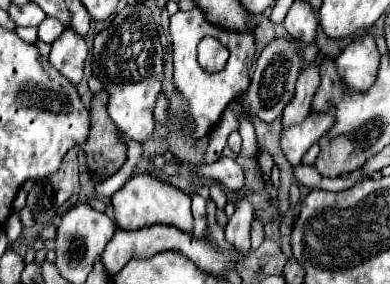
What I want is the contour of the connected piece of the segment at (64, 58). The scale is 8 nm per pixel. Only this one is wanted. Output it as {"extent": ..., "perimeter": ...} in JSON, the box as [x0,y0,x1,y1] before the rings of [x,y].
{"extent":[49,30,87,84],"perimeter":[[[65,30],[51,48],[49,62],[73,84],[81,82],[83,78],[83,64],[87,58],[87,44],[83,36],[75,34],[73,30]]]}

